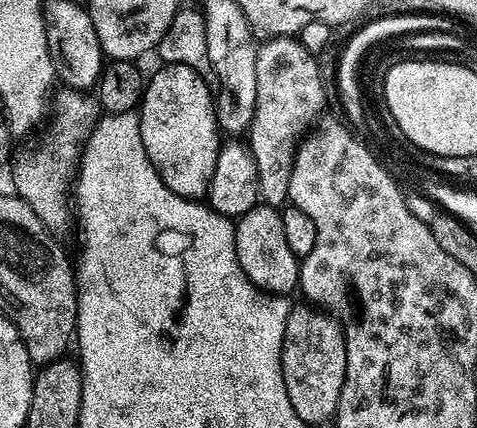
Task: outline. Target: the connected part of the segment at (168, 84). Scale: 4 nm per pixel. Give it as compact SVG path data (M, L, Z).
M162 64L159 67L151 78L149 75L145 83L140 109L136 114L136 120L140 124L140 140L144 140L144 152L169 190L176 192L181 198L205 199L210 192L210 181L216 172L220 149L215 95L210 85L192 68L184 64Z

